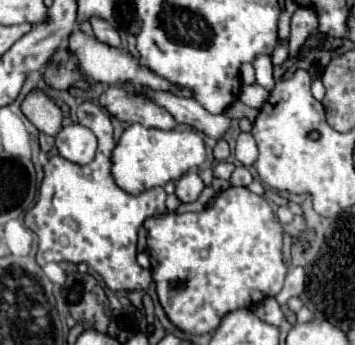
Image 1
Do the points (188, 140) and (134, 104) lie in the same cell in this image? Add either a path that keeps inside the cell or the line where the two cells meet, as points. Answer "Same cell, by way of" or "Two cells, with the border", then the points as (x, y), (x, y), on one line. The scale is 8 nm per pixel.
Two cells, with the border (128, 125), (140, 123), (141, 125), (144, 125), (148, 128), (157, 128), (162, 130), (171, 130), (177, 127)

